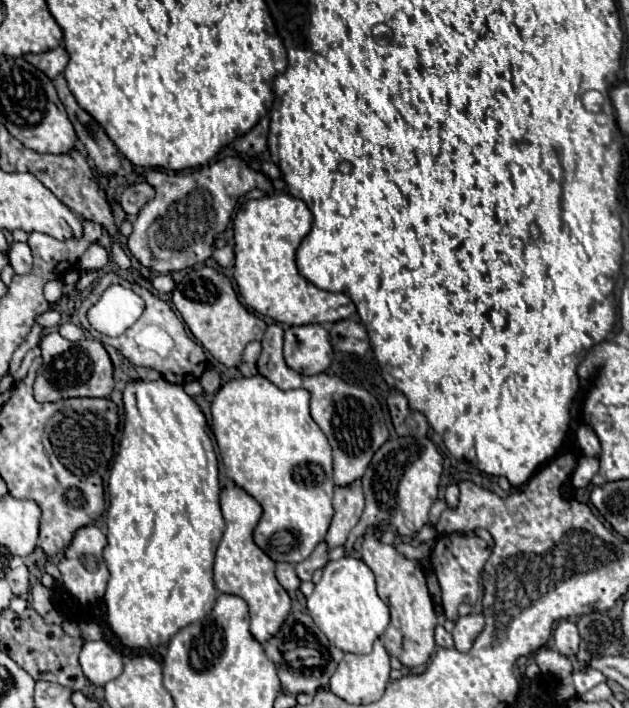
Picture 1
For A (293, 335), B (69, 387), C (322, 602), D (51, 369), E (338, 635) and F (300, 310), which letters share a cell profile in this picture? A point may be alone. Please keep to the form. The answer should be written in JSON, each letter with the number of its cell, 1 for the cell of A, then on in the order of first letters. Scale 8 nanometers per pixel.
{"A":1,"B":2,"C":3,"D":2,"E":3,"F":4}

